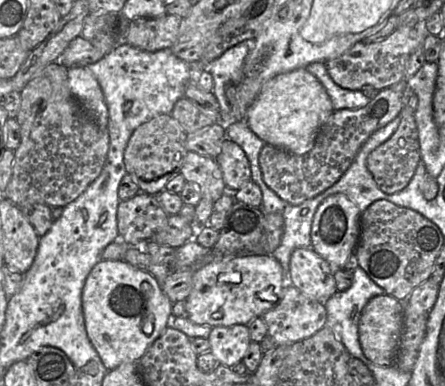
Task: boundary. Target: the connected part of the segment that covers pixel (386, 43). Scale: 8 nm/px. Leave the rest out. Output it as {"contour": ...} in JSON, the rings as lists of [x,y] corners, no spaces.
{"contour":[[[423,22],[415,27],[400,27],[380,42],[367,43],[363,40],[356,43],[341,56],[325,62],[325,65],[332,80],[342,88],[360,90],[364,85],[371,85],[378,91],[390,88],[404,80],[411,54],[423,46],[429,34]]]}

